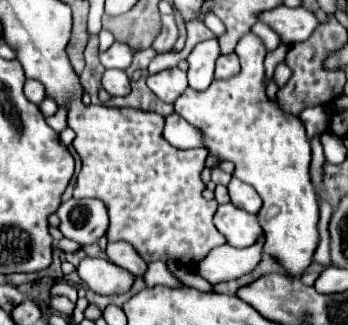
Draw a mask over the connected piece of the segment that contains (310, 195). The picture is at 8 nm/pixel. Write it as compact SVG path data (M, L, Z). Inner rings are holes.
M247 33L239 39L235 53L239 55L239 61L241 61L241 73L225 81L213 81L211 87L205 91L185 89L185 93L175 101L175 113L179 113L185 121L195 125L197 129L201 129L205 135L209 153L225 161L233 161L235 163L233 175L249 183L259 193L259 197L263 199L263 207L257 213L257 217L259 217L259 225L263 227L267 235L263 251L275 257L277 263L291 277L301 277L305 269L313 263L313 253L319 245L319 229L317 229L319 205L317 205L315 187L309 181L309 163L311 163L309 139L305 135L305 127L299 121L299 117L291 117L283 113L277 101L269 101L265 95L263 62L267 49L263 41L255 33Z

